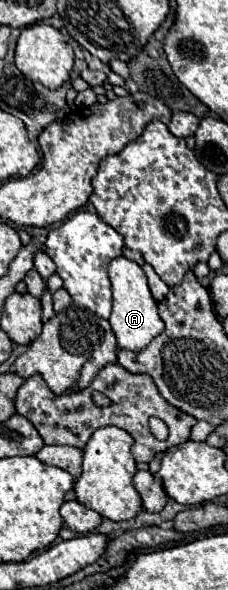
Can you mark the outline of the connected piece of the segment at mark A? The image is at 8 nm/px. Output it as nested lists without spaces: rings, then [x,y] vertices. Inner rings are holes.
[[[119,256],[109,262],[109,280],[113,286],[113,312],[109,316],[109,324],[117,338],[117,346],[121,350],[141,352],[155,336],[163,332],[165,326],[157,314],[157,304],[149,292],[147,276],[139,264],[127,260],[125,256]]]

